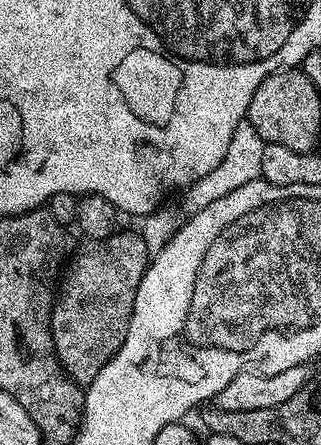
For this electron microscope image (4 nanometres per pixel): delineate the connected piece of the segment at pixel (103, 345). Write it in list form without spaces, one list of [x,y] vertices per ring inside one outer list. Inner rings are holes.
[[[119,229],[107,239],[92,239],[83,244],[83,247],[75,253],[70,268],[68,263],[61,276],[54,300],[55,310],[50,315],[50,328],[52,337],[56,341],[54,348],[58,360],[62,362],[66,374],[75,383],[88,385],[96,377],[96,373],[100,373],[100,369],[104,369],[104,365],[118,352],[128,333],[128,325],[136,301],[136,289],[152,256],[146,247],[144,237],[137,230]]]

